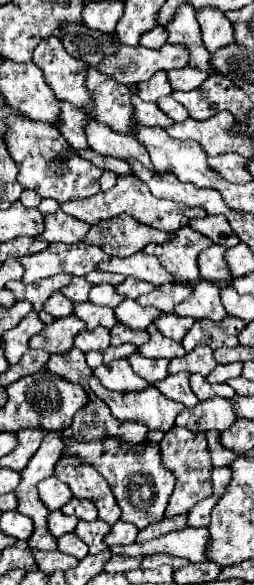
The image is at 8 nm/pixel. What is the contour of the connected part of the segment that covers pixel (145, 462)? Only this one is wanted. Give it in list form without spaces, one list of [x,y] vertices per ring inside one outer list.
[[[114,436],[102,438],[102,444],[98,446],[96,442],[78,442],[72,438],[64,438],[64,442],[66,442],[64,452],[72,452],[72,456],[80,456],[82,460],[88,460],[106,478],[118,500],[118,506],[122,508],[124,522],[132,522],[142,530],[164,518],[164,510],[168,506],[168,498],[174,490],[176,478],[168,468],[164,468],[158,444],[144,442],[132,446],[132,444],[124,444],[120,438]]]

